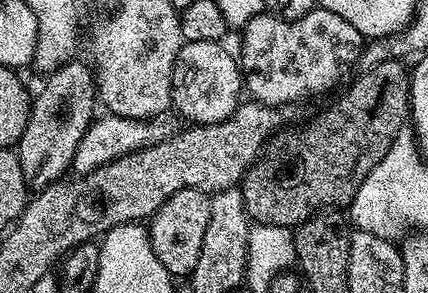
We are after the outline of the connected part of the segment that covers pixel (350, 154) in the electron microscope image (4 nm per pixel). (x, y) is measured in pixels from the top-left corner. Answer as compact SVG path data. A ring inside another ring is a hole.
M390 60L360 71L360 76L304 128L288 127L271 137L265 151L241 181L243 205L255 224L294 229L316 212L346 209L346 204L358 197L361 182L365 182L365 178L379 165L381 158L389 154L389 146L393 146L397 134L408 123L411 81L408 69L403 67L400 61Z

